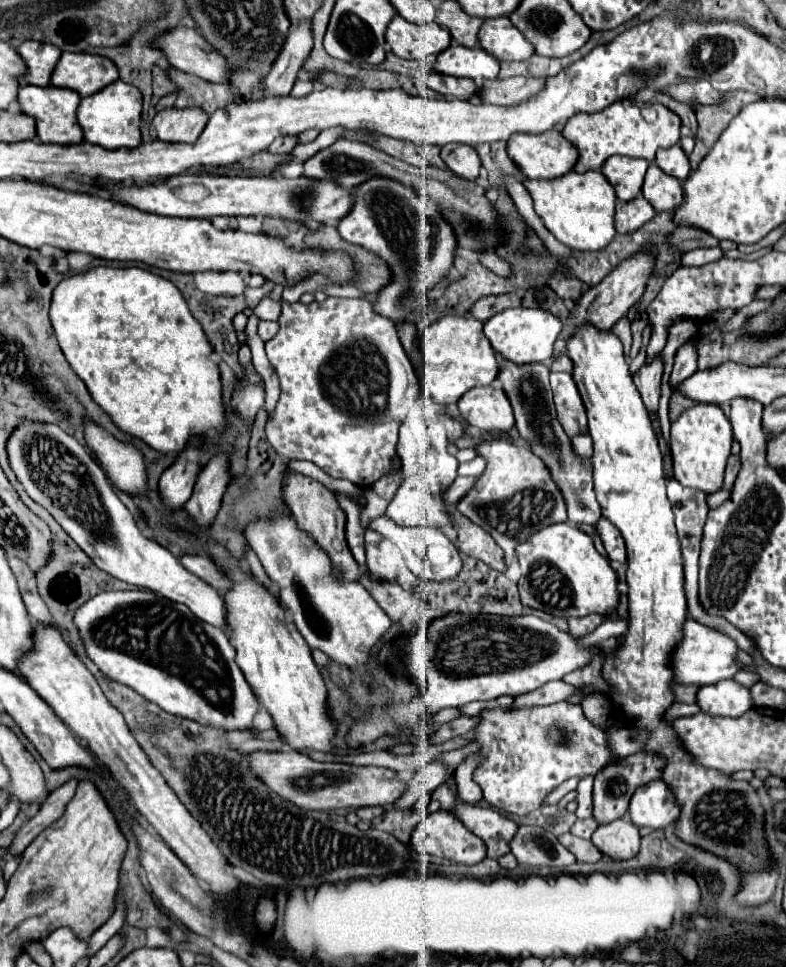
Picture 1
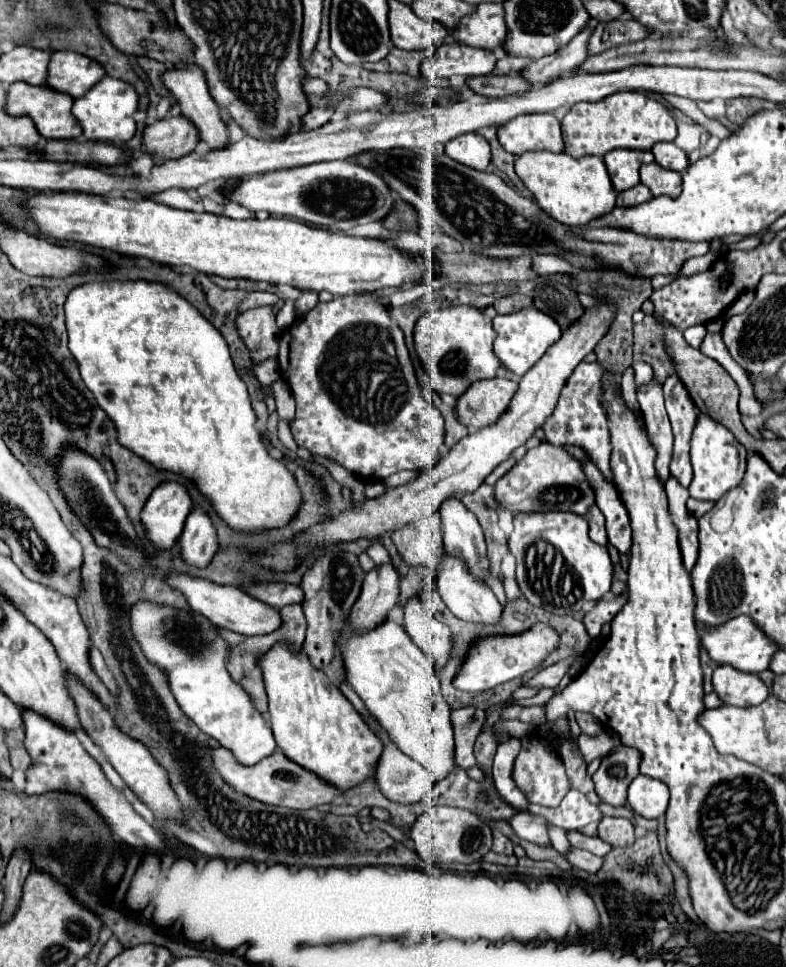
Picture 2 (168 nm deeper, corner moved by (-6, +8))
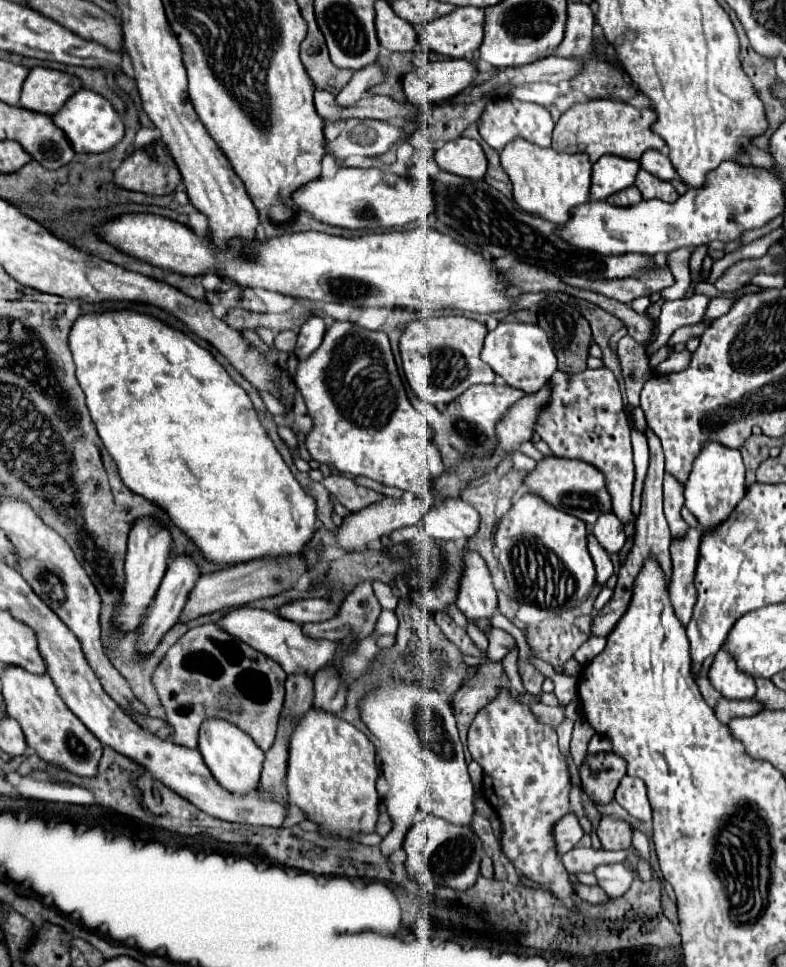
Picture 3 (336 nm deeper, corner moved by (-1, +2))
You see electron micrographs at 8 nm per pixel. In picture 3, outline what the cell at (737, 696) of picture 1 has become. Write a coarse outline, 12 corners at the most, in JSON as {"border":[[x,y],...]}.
{"border":[[720,649],[708,679],[726,699],[752,699],[756,685]]}

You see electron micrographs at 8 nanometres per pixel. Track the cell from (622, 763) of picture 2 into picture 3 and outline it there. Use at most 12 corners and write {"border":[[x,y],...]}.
{"border":[[614,753],[586,755],[582,791],[610,803],[626,761]]}

